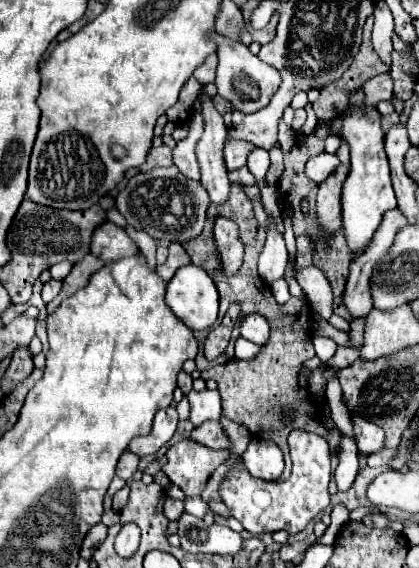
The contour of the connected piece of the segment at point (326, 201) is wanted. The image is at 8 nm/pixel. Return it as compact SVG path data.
M340 163L336 173L332 173L332 177L328 177L324 183L320 183L316 213L318 213L320 225L324 227L324 231L328 235L342 229L340 191L342 191L342 183L344 183L344 179L348 175L348 167L350 167L348 163Z

